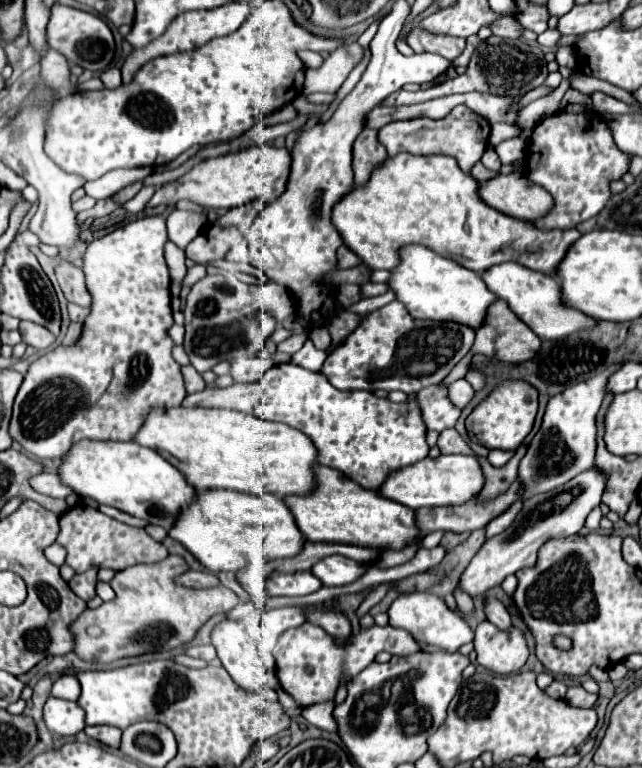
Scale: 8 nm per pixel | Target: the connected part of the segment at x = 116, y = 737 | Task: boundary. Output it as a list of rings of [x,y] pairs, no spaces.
[[[86,726],[84,732],[90,738],[94,738],[94,740],[106,744],[106,746],[112,746],[112,748],[120,746],[120,738],[122,738],[120,728],[114,728],[114,726]]]

